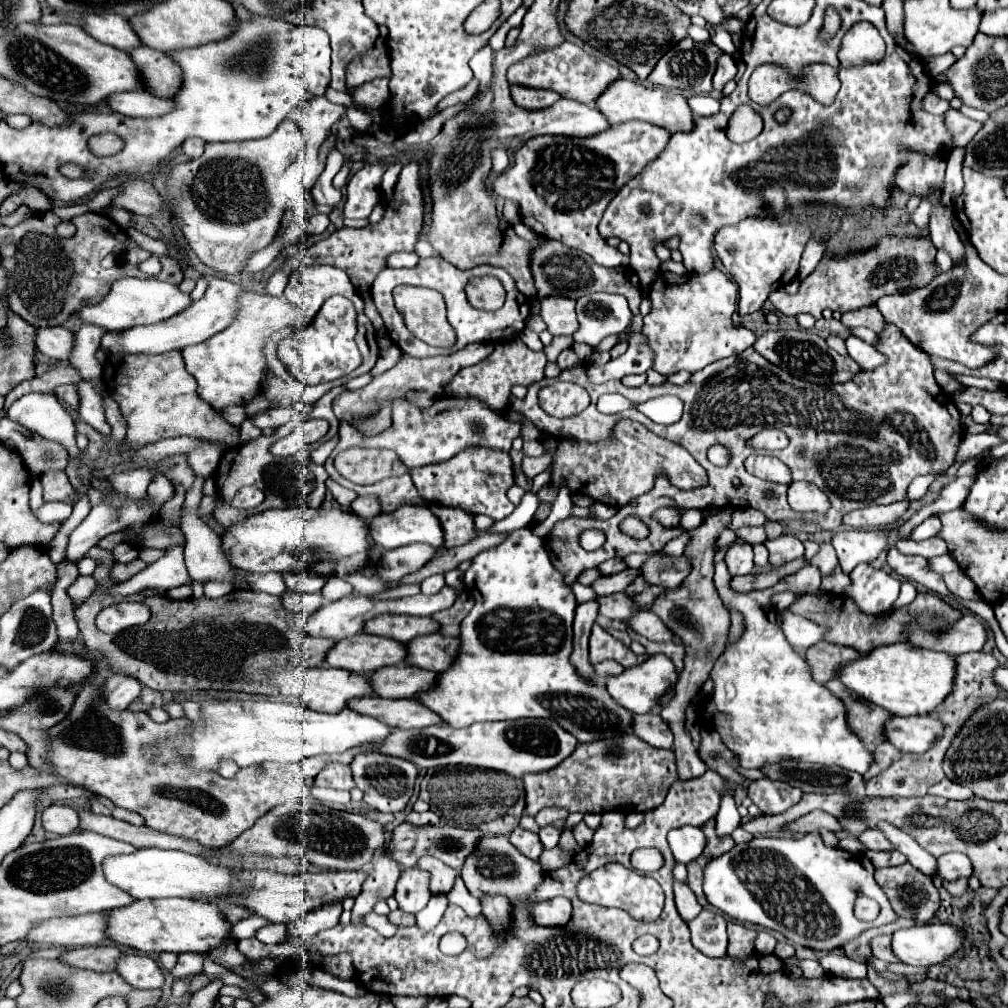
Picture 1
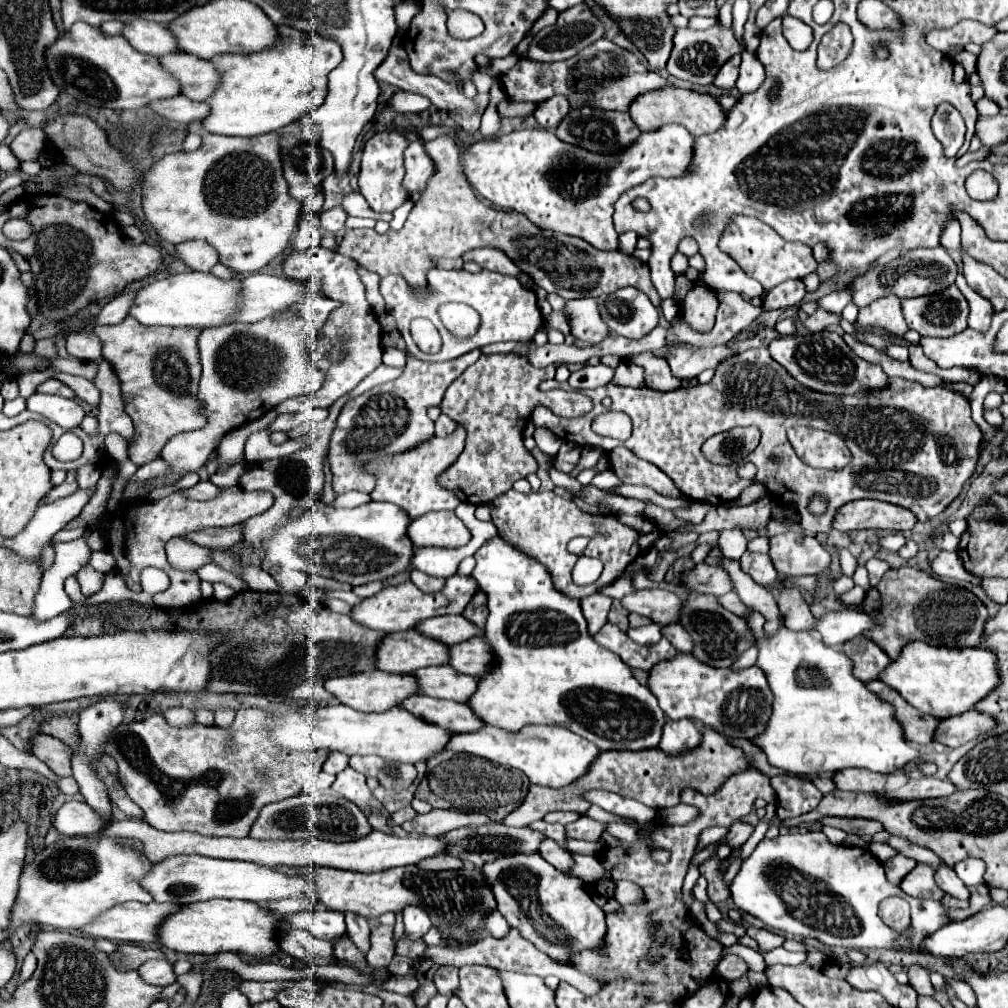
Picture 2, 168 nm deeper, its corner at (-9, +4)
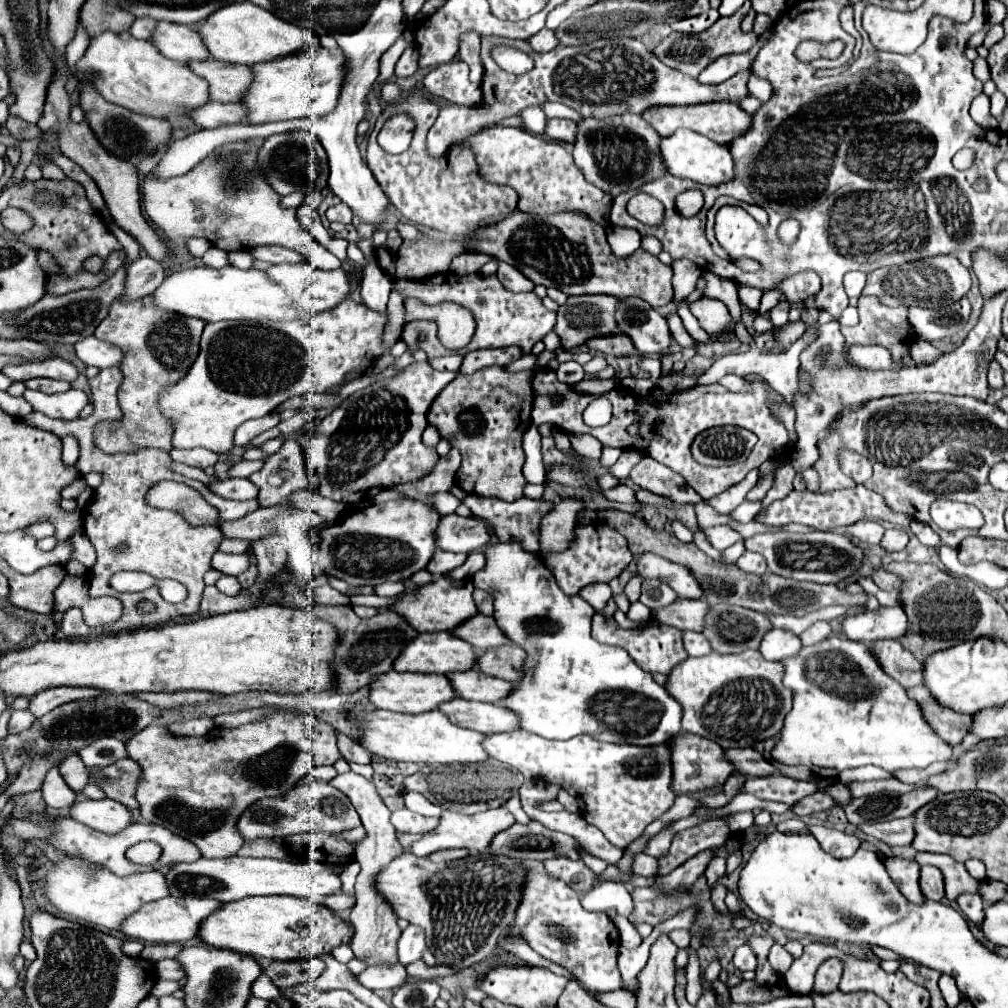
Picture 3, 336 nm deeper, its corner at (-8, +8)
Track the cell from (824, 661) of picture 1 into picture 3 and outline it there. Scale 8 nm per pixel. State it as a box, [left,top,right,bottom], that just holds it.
[873,640,923,686]

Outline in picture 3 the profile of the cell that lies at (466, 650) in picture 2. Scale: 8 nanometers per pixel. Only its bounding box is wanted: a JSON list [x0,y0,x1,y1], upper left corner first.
[477,644,525,682]

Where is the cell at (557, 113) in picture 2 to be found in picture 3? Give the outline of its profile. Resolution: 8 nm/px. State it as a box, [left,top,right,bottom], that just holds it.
[545,118,577,144]

